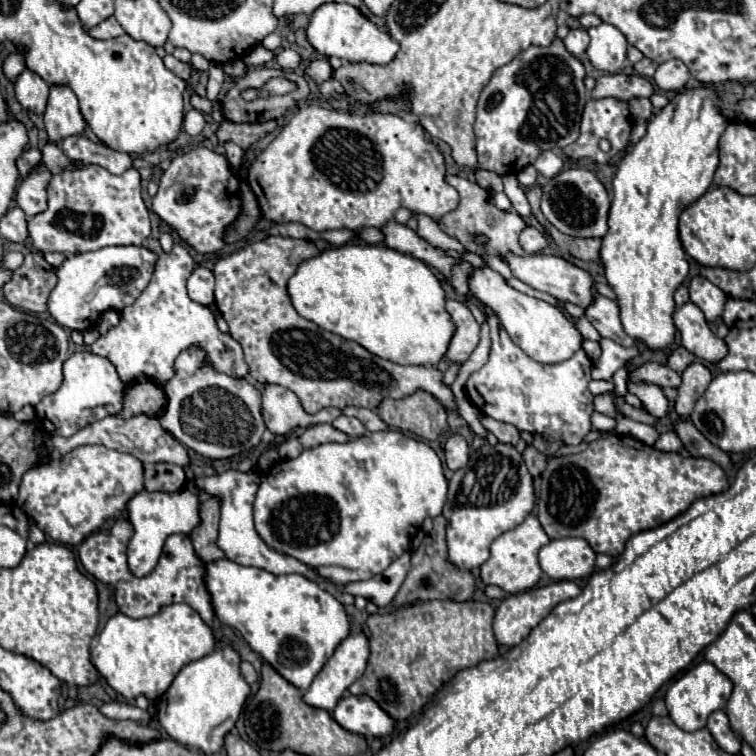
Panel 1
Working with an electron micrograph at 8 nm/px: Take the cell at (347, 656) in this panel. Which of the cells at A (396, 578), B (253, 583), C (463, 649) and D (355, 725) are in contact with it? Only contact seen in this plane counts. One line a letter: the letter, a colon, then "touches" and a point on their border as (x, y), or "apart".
A: apart
B: touches (327, 660)
C: touches (366, 664)
D: touches (337, 702)

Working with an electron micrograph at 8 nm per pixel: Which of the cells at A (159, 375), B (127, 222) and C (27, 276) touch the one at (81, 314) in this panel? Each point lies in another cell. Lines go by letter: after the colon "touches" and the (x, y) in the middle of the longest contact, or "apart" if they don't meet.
A: touches (149, 279)
B: touches (106, 246)
C: touches (52, 290)

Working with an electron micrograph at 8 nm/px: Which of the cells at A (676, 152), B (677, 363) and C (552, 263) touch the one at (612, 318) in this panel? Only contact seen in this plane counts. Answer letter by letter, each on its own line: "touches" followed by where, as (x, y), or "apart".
A: touches (622, 324)
B: apart
C: touches (591, 301)

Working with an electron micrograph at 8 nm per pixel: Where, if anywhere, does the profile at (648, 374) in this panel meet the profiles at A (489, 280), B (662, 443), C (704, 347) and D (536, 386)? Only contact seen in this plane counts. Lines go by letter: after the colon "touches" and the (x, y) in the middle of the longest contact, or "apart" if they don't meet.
A: apart
B: apart
C: apart
D: apart

